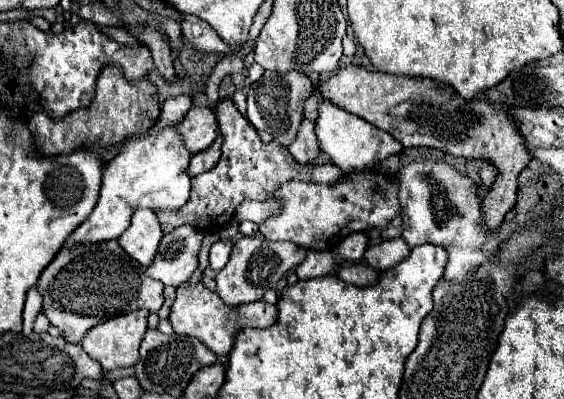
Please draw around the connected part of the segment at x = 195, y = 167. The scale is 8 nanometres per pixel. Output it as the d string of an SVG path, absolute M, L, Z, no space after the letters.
M219 132L218 139L214 141L212 147L204 149L202 153L192 155L192 159L190 159L190 167L188 167L188 173L190 173L192 177L196 177L196 175L200 175L200 173L204 173L204 171L210 171L212 167L216 167L216 163L218 163L218 159L220 159L221 156L221 145L222 134Z

